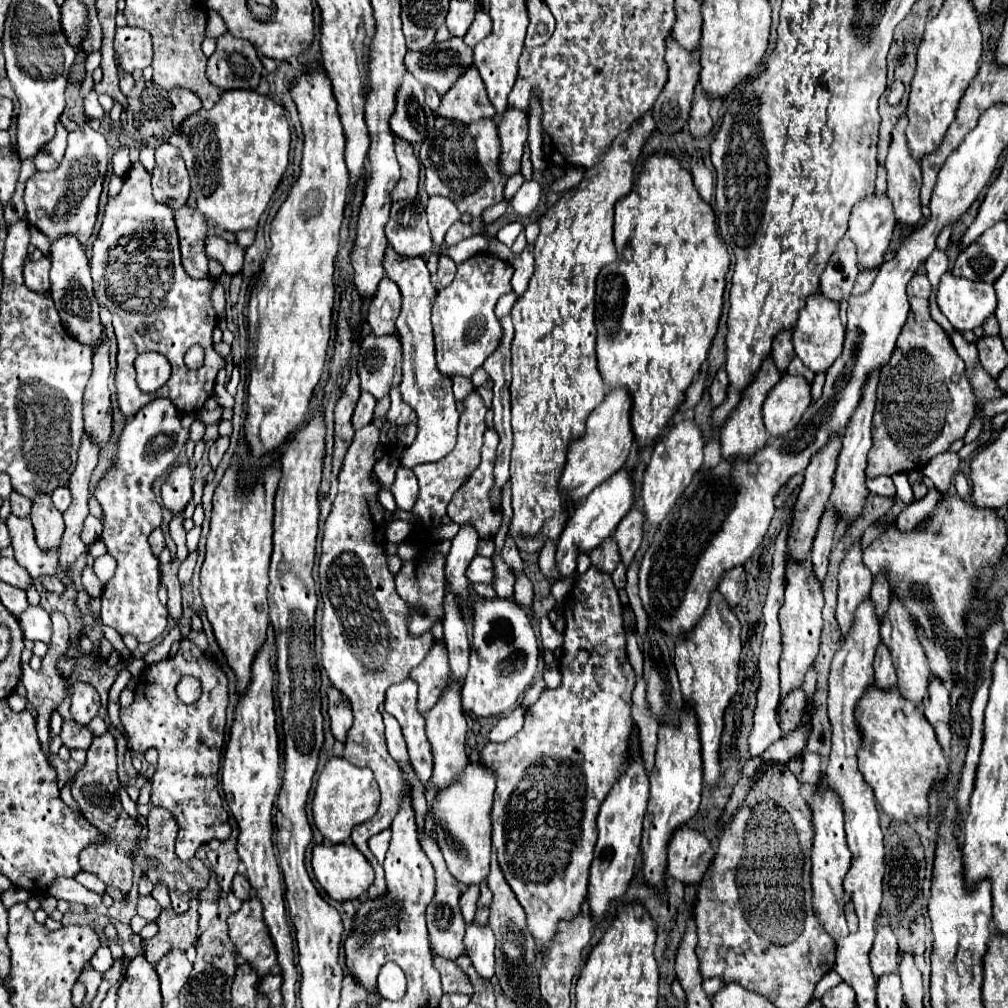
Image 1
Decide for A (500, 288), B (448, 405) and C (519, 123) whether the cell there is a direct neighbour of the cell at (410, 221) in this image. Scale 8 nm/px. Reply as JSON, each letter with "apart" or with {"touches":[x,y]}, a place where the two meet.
{"A":"apart","B":{"touches":[404,254]},"C":"apart"}

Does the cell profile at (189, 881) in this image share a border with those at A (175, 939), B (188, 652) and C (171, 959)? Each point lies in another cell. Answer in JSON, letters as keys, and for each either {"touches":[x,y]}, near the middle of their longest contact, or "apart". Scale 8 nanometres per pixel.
{"A":{"touches":[184,912]},"B":{"touches":[177,832]},"C":"apart"}

